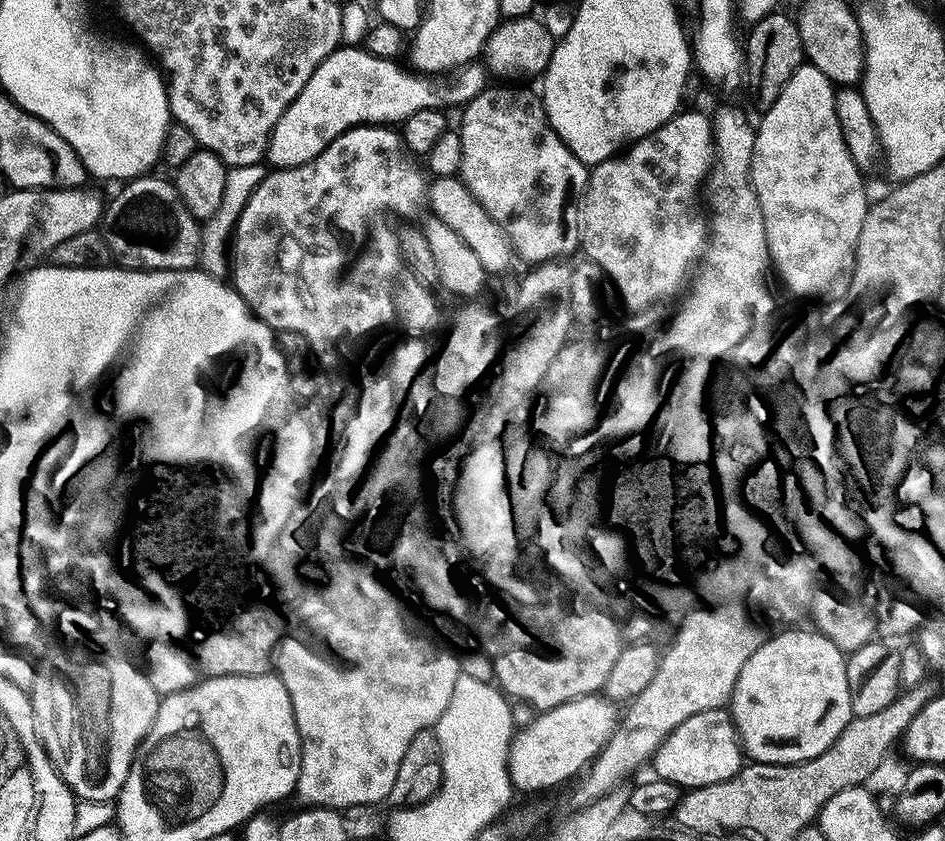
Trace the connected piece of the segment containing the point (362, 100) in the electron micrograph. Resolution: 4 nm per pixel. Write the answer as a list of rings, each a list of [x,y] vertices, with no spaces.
[[[341,46],[330,58],[326,58],[326,62],[322,62],[322,66],[318,66],[314,78],[310,78],[310,86],[302,90],[298,102],[294,102],[294,106],[286,110],[282,122],[278,122],[268,144],[267,163],[272,163],[271,167],[276,170],[301,168],[318,159],[334,141],[350,130],[369,126],[403,126],[407,120],[414,118],[414,114],[418,114],[418,110],[460,110],[471,104],[474,98],[487,92],[490,87],[490,73],[480,62],[468,64],[456,72],[449,72],[444,79],[415,74],[410,70],[403,72],[398,65],[400,64],[395,59],[375,57],[360,46]]]

